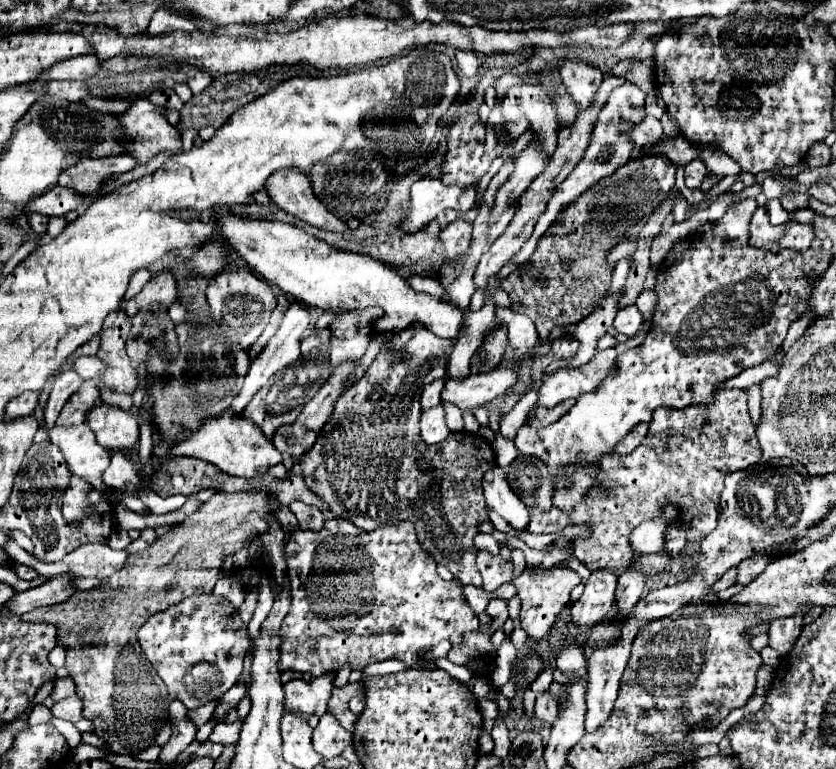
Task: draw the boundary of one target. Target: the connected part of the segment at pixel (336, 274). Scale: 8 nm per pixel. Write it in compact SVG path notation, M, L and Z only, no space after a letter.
M221 210L219 222L223 226L223 236L229 246L235 248L245 262L261 274L271 284L277 284L283 292L303 300L307 306L323 310L351 310L379 306L383 310L381 318L373 322L377 332L395 332L421 322L433 334L457 340L461 336L461 310L443 298L429 296L425 292L415 292L405 276L401 276L393 266L387 266L369 254L339 250L329 246L325 240L307 234L285 222L239 218Z

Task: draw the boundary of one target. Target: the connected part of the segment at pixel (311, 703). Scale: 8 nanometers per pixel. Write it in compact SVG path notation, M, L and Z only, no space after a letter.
M327 672L309 682L289 682L285 686L285 706L291 712L323 716L333 690L333 672Z

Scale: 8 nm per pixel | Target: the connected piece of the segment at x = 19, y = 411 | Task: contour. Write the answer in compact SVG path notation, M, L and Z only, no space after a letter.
M25 392L17 398L13 398L13 402L9 402L5 414L9 420L13 418L23 418L23 416L33 416L35 408L37 408L37 398L39 394L33 394L33 392Z

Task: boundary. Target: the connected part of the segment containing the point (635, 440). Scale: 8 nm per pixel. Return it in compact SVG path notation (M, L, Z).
M639 422L639 424L615 446L615 452L617 452L617 454L629 454L629 452L633 452L633 450L641 444L641 440L645 438L645 434L647 434L647 424L645 424L645 422Z

